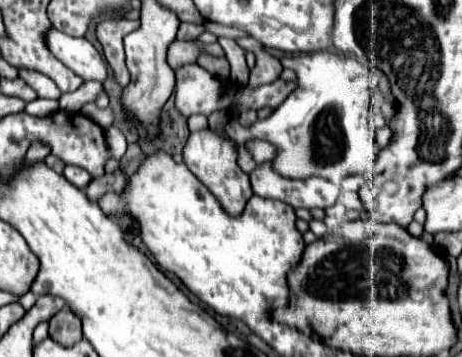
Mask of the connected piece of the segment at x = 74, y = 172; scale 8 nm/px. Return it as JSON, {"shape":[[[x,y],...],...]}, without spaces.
{"shape":[[[70,165],[70,167],[64,167],[64,177],[76,185],[78,189],[84,189],[88,185],[88,181],[92,179],[88,171],[84,171],[82,167],[76,167],[76,165]]]}

